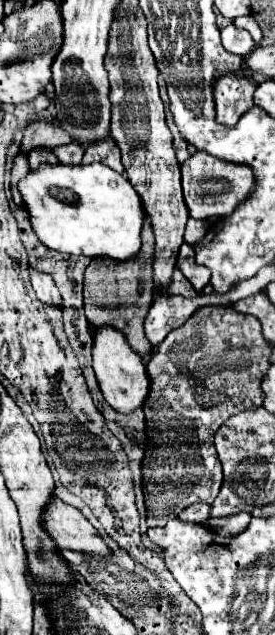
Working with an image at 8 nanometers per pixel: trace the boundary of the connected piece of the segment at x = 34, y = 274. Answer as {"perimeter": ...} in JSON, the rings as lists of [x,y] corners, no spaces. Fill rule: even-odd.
{"perimeter":[[[29,266],[29,276],[31,276],[31,284],[33,284],[33,290],[39,296],[39,300],[43,300],[45,304],[57,304],[57,306],[61,304],[61,294],[59,294],[51,274],[39,272],[37,268]]]}

